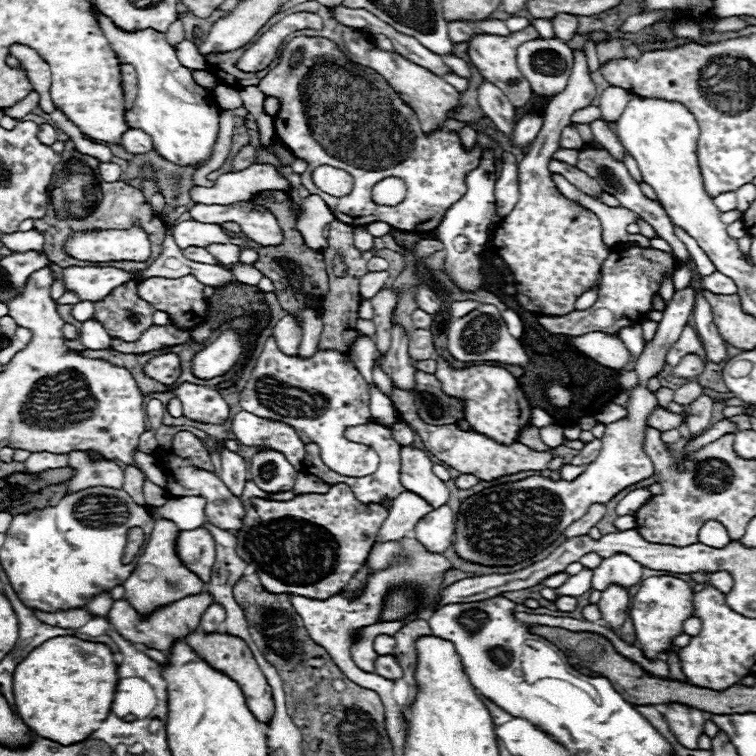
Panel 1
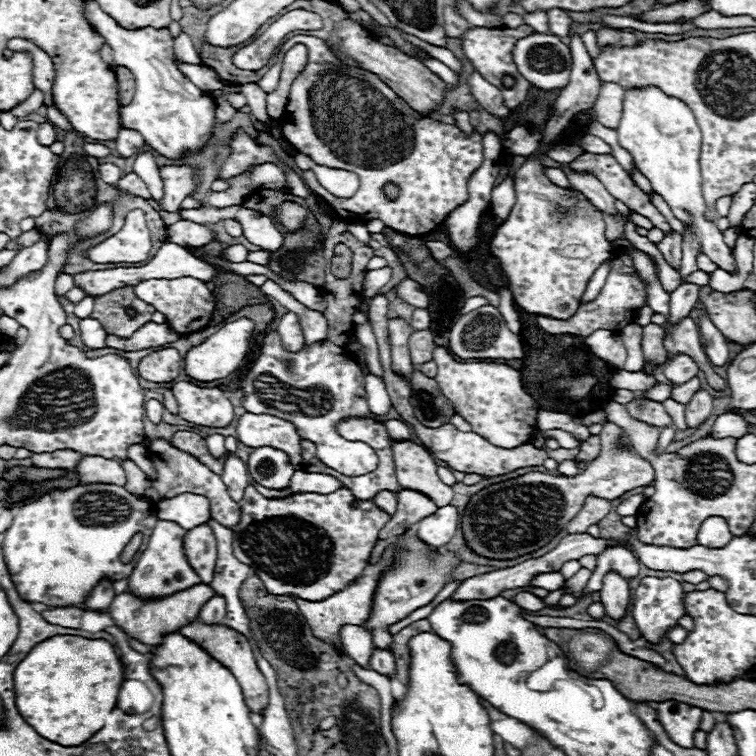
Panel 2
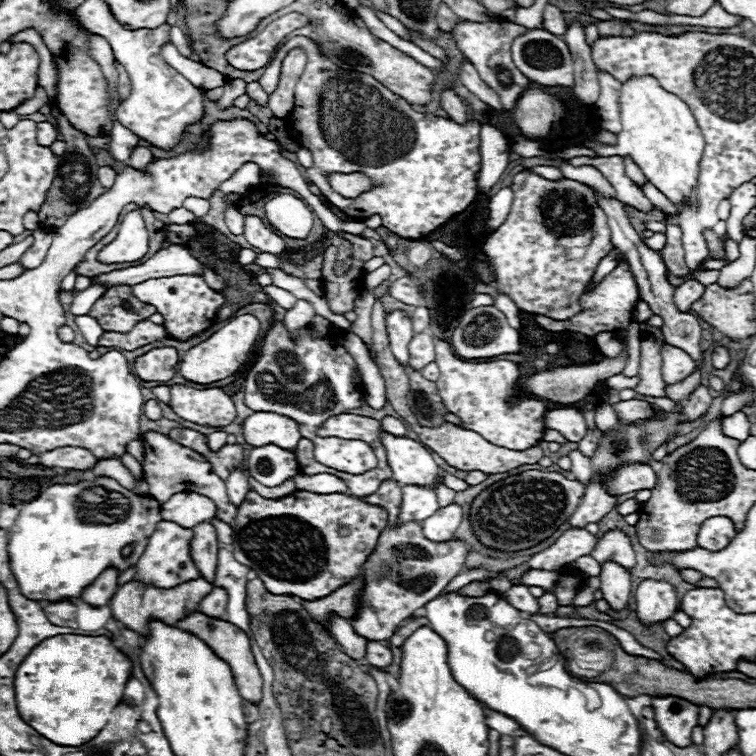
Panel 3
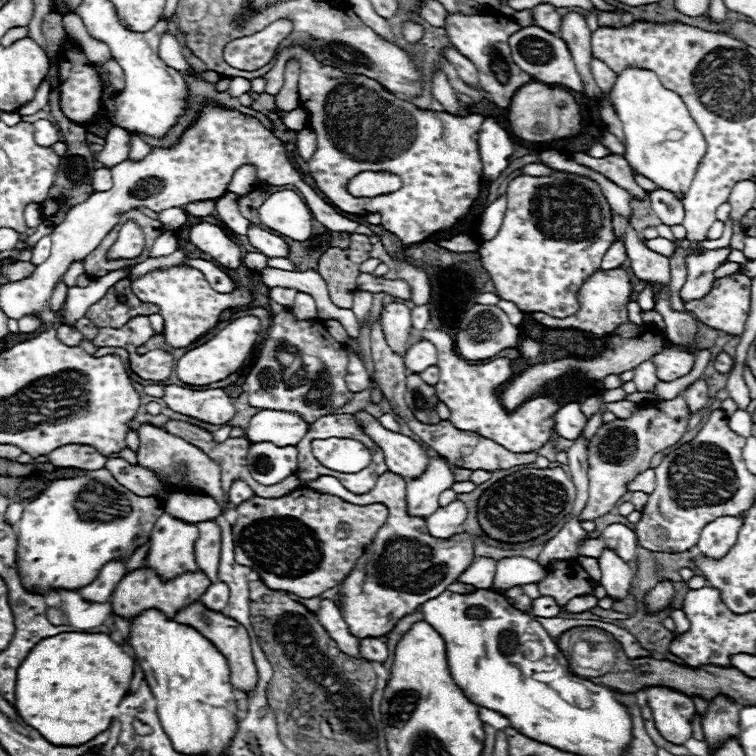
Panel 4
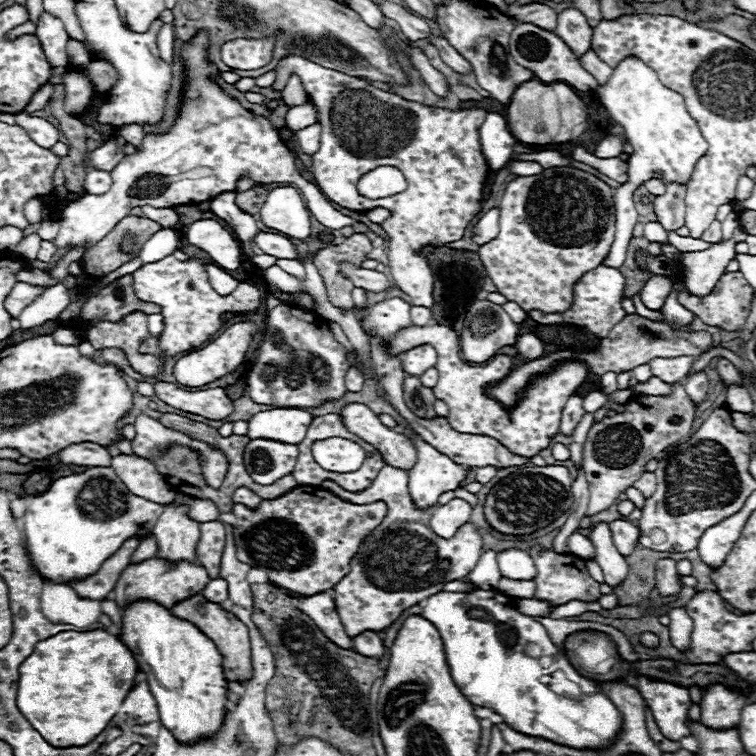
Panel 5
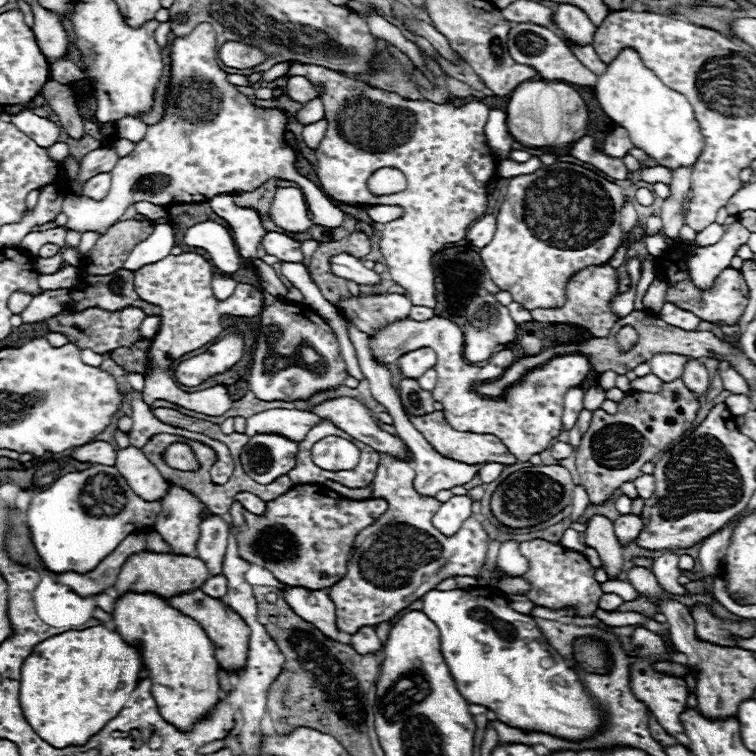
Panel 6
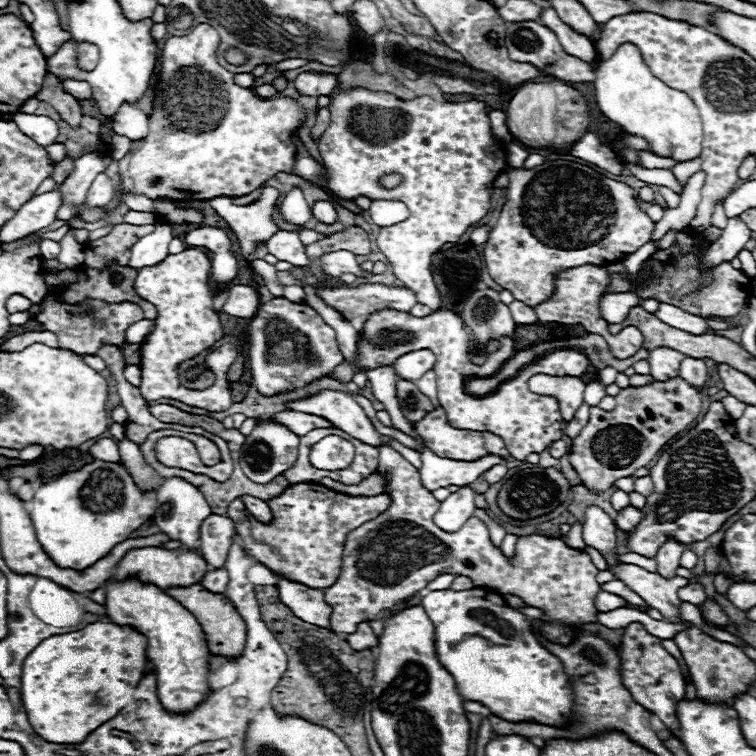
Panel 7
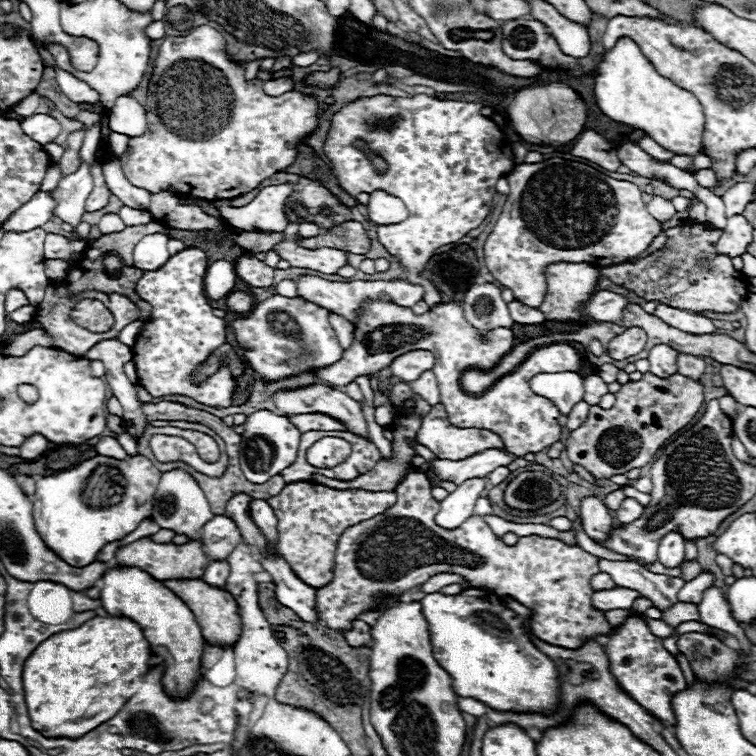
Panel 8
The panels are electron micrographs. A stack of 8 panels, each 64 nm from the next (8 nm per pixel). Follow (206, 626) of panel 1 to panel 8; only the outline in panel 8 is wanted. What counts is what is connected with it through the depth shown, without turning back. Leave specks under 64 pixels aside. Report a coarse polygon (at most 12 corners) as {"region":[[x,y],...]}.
{"region":[[210,562],[202,580],[224,588],[228,572],[226,562]]}

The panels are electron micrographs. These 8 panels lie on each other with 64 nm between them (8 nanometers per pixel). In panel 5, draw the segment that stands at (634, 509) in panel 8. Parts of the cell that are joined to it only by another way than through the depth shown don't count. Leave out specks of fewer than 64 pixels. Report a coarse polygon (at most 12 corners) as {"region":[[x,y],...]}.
{"region":[[632,520],[610,522],[612,542],[623,556],[638,545]]}

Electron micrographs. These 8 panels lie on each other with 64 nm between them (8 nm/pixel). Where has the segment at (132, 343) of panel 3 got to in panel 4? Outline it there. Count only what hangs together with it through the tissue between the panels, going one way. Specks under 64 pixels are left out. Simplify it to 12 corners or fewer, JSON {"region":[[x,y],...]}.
{"region":[[148,316],[124,328],[100,328],[94,346],[120,346],[130,354],[154,336]]}

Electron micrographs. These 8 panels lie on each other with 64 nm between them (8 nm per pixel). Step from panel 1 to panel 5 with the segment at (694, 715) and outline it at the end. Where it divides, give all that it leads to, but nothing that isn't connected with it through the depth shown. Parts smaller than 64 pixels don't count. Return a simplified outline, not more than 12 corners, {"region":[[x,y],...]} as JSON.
{"region":[[644,680],[638,692],[668,740],[690,736],[686,688]]}

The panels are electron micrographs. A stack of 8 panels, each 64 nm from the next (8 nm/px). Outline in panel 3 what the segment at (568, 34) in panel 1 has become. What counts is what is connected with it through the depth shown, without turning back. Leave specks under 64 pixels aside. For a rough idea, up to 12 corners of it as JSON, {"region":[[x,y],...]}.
{"region":[[552,4],[544,10],[544,30],[566,32],[564,12]]}

